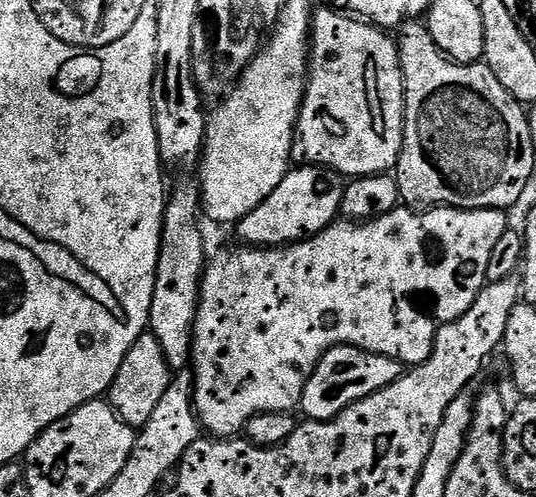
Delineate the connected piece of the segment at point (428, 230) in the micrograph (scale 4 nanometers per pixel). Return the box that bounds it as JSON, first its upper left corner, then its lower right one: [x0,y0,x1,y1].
[191,207,511,439]

